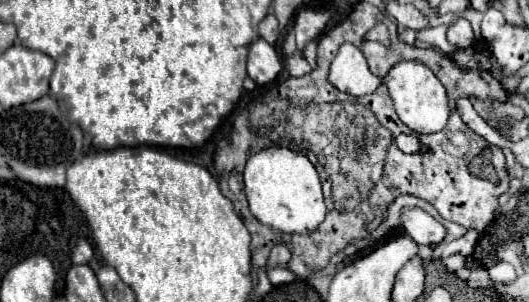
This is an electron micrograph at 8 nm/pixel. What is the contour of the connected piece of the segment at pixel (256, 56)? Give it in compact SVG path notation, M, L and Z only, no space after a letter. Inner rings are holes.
M257 38L249 48L249 60L247 60L247 74L257 84L267 84L277 79L283 66L281 58L274 46L265 42L263 38Z

